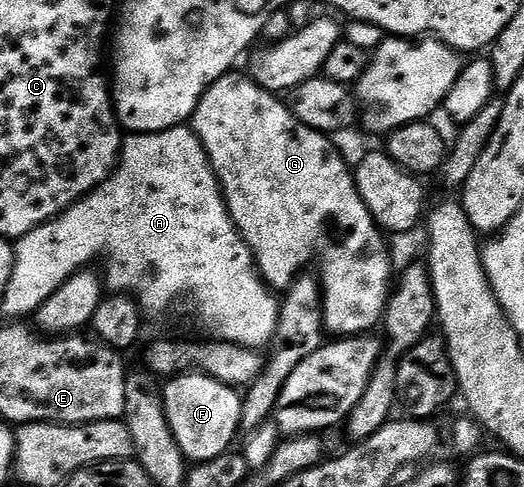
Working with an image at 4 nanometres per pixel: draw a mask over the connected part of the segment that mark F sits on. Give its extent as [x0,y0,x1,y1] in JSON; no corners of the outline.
[161,375,243,464]

